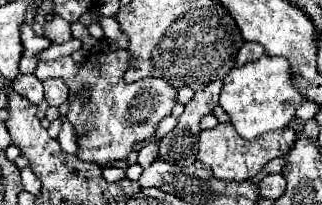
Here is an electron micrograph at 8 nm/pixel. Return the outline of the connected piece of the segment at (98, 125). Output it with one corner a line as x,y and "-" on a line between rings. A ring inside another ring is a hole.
117,49
113,53
99,51
95,55
89,55
81,67
77,67
71,57
61,57
57,61
39,61
35,69
35,77
41,81
53,77
65,79
69,87
69,101
71,101
67,119
75,127
75,131
81,133
79,149
77,149
77,157
81,161
91,161
97,163
99,167
107,167
115,159
125,159
131,153
133,143
155,135
159,121
171,115
171,109
177,103
177,89
167,81
141,79
127,85
123,81
127,63
129,63
129,51
-
83,85
89,87
91,91
87,105
77,97
79,87

